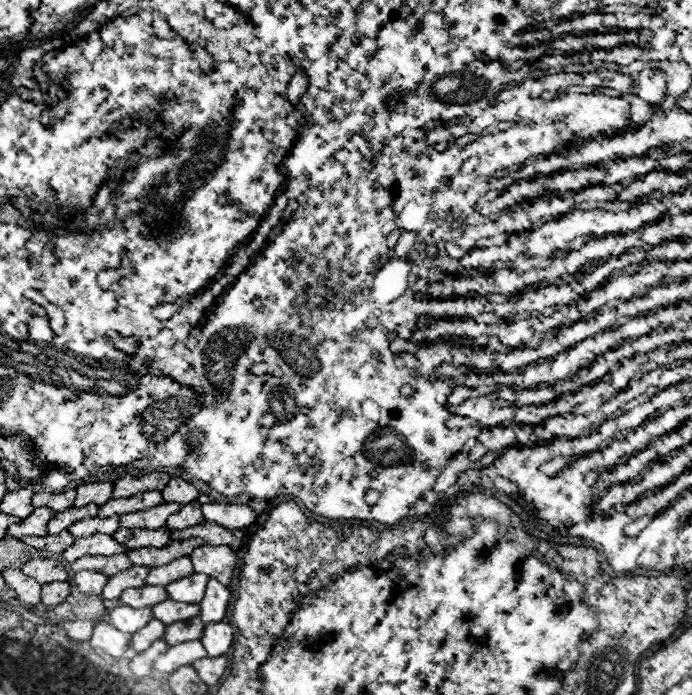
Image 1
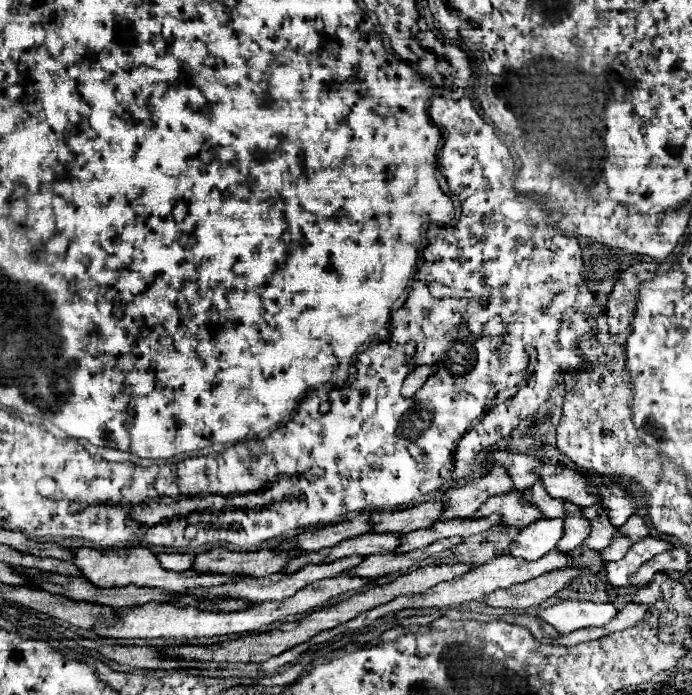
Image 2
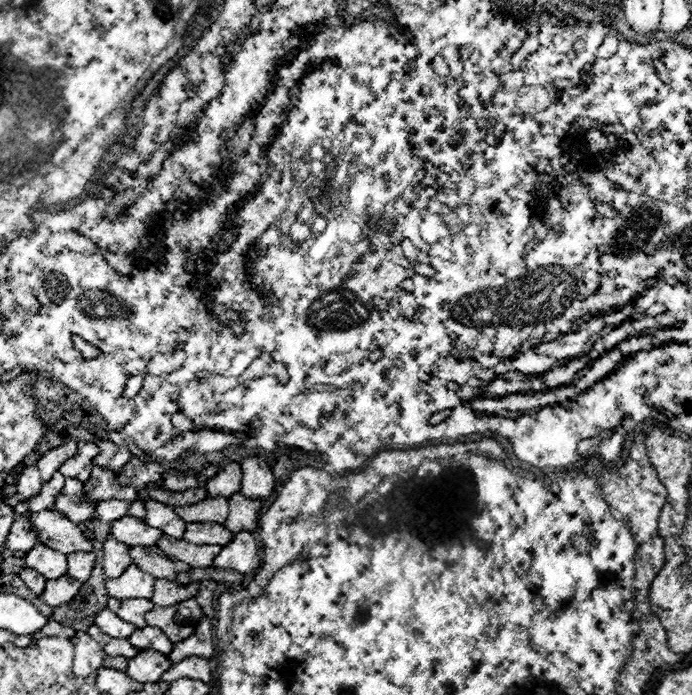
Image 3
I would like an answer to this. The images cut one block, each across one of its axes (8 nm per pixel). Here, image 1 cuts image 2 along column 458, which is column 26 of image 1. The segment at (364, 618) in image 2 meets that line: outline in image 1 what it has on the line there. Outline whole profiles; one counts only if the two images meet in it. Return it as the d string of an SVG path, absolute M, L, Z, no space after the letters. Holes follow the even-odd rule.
M12 568L12 570L4 570L2 572L4 580L8 582L8 586L12 590L16 590L16 598L22 602L22 604L28 604L28 606L36 606L40 604L40 584L34 580L34 578L28 578L24 576L20 570Z

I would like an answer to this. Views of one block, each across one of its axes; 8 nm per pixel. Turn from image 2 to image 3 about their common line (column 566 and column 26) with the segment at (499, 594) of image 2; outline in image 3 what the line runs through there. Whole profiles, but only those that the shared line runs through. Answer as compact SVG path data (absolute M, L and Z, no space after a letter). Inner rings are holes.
M22 570L20 572L20 578L24 580L24 584L34 592L34 594L42 594L44 592L44 586L46 586L46 580L40 578L40 574L36 574L36 570Z

